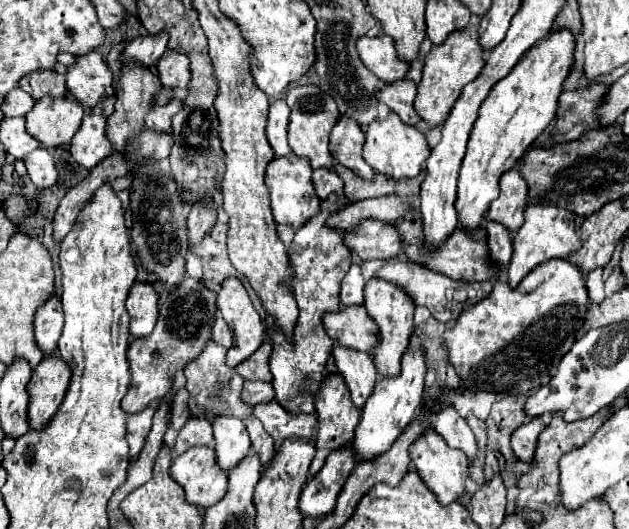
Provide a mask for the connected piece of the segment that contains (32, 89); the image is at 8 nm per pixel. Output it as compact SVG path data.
M35 70L35 72L25 74L19 80L19 88L25 90L35 100L43 96L65 96L67 94L65 76L53 70Z

